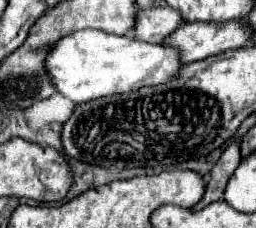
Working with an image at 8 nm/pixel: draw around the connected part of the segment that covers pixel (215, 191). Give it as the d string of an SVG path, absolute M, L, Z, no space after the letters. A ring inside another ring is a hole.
M232 142L220 156L220 160L214 164L214 168L208 174L208 182L206 182L206 192L202 196L202 200L192 208L192 210L200 210L204 206L208 206L214 200L220 200L226 188L228 178L234 174L236 166L240 164L240 148L238 142Z

